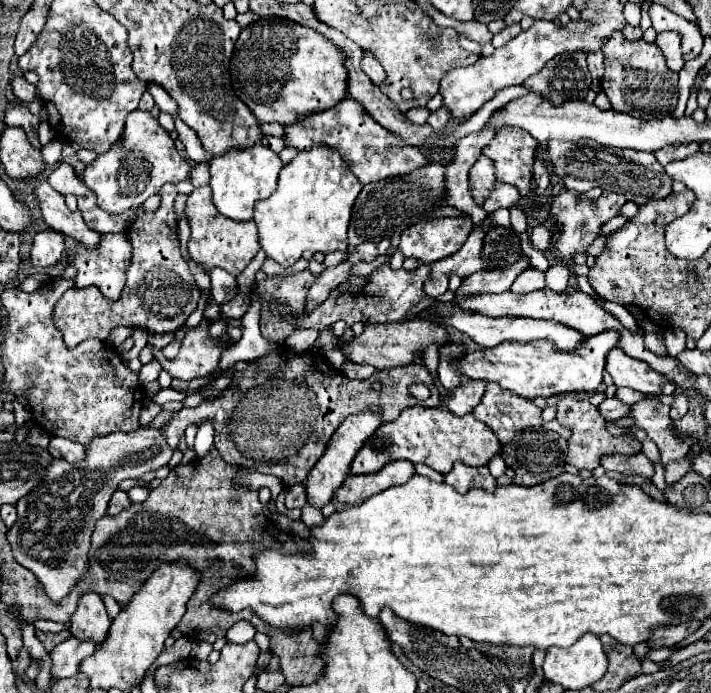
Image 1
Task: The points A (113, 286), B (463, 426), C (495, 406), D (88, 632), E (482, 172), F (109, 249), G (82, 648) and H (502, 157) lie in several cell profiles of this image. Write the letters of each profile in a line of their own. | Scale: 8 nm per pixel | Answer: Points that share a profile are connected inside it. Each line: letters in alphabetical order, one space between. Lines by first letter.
A F
B
C
D
E
G
H

